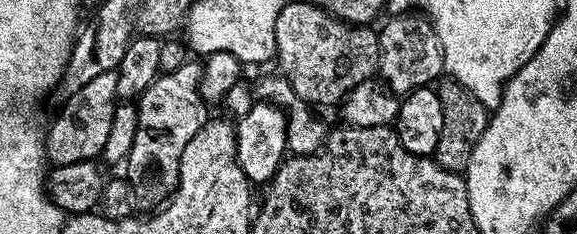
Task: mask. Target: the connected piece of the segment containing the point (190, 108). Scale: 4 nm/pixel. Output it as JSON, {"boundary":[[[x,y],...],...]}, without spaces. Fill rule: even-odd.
{"boundary":[[[187,60],[183,68],[164,71],[136,99],[139,124],[135,128],[135,144],[131,144],[131,152],[123,163],[123,174],[128,178],[133,198],[142,211],[152,211],[168,202],[179,184],[183,148],[191,136],[210,121],[210,107],[201,98],[197,87],[200,79],[201,62]]]}

